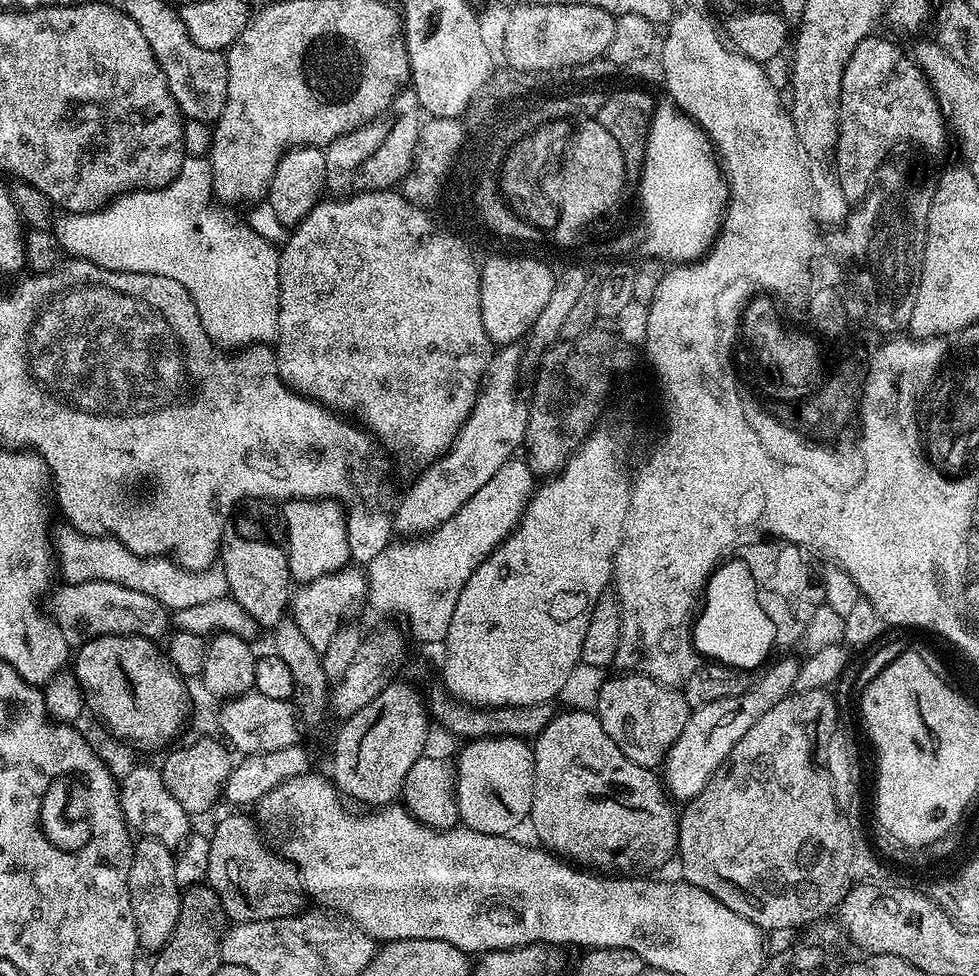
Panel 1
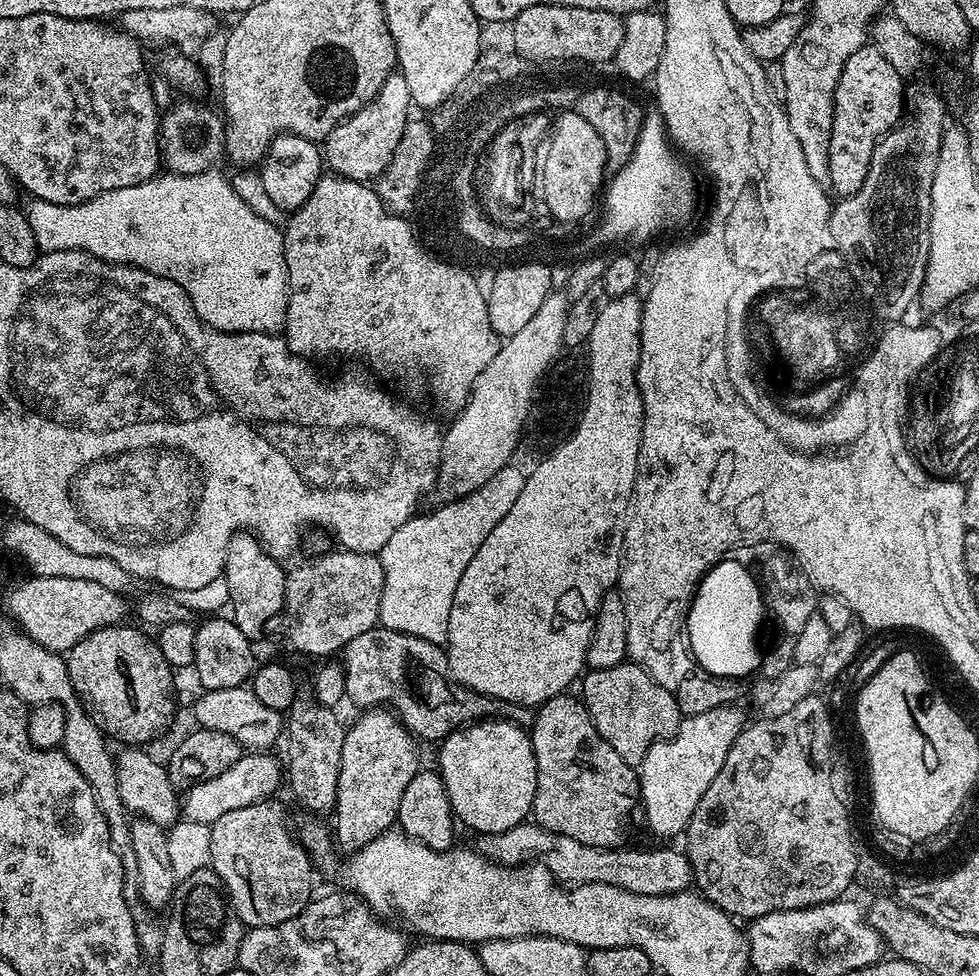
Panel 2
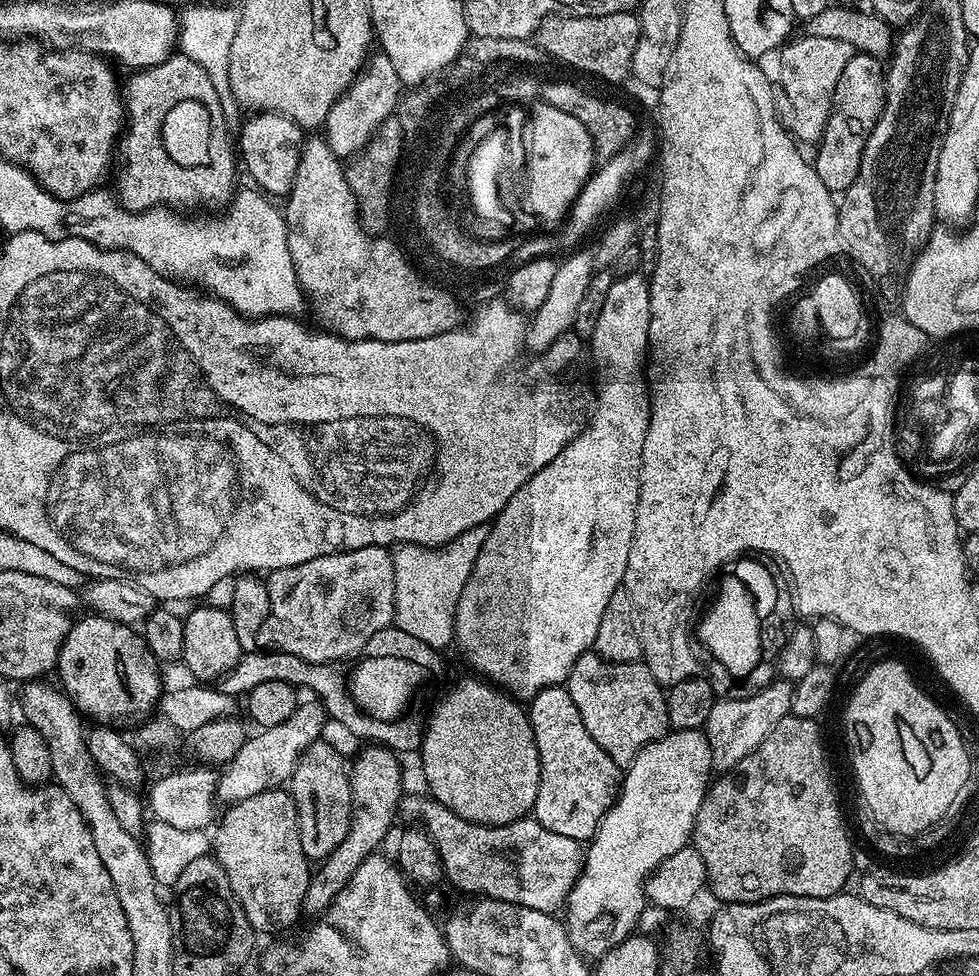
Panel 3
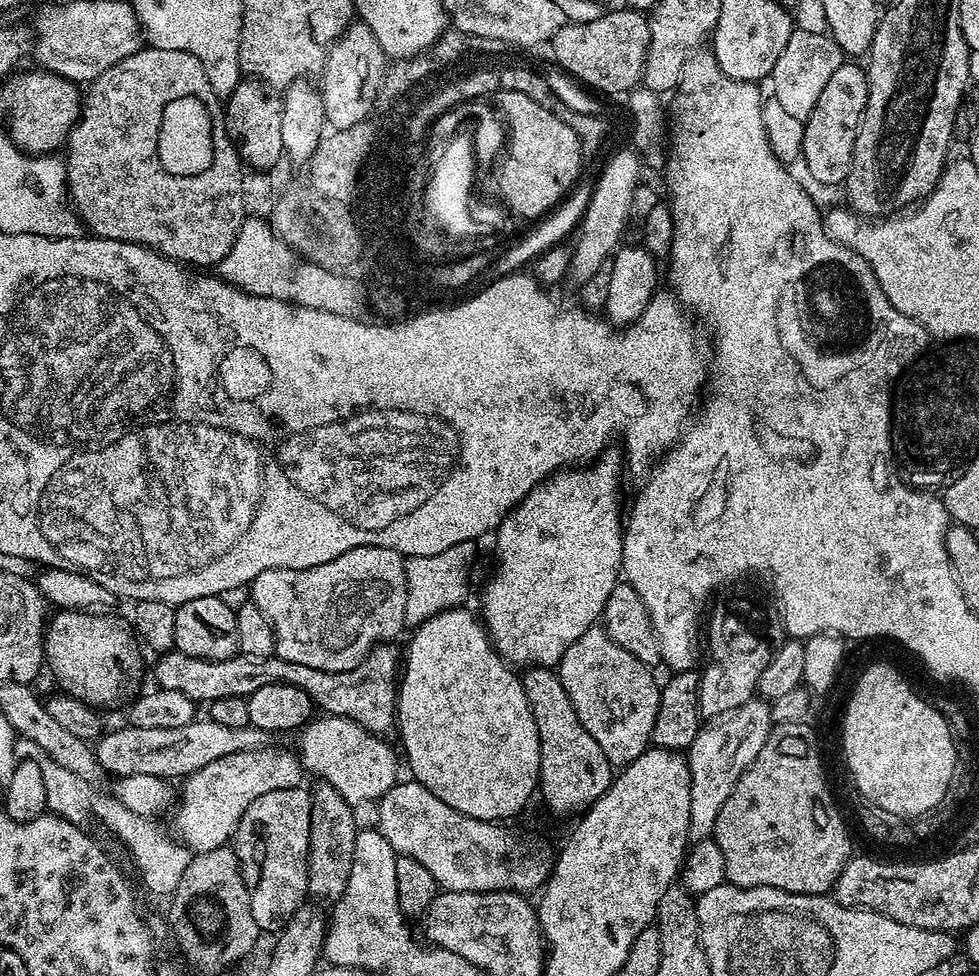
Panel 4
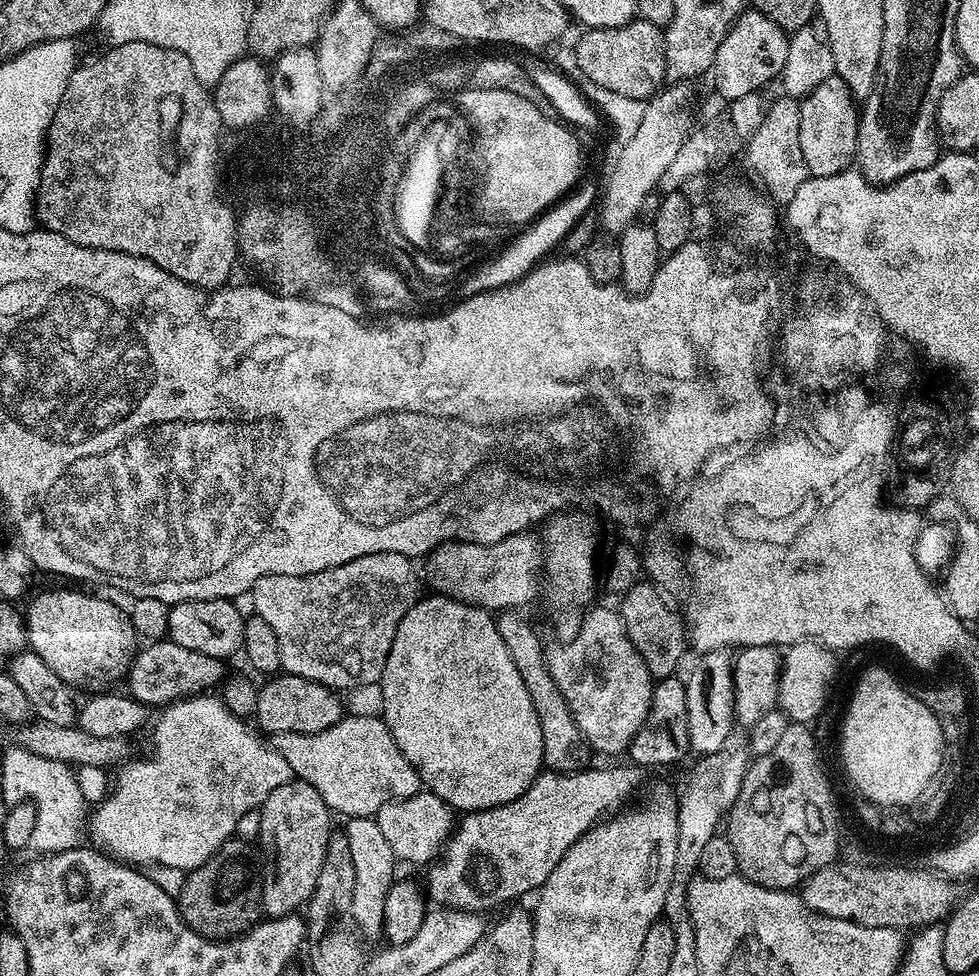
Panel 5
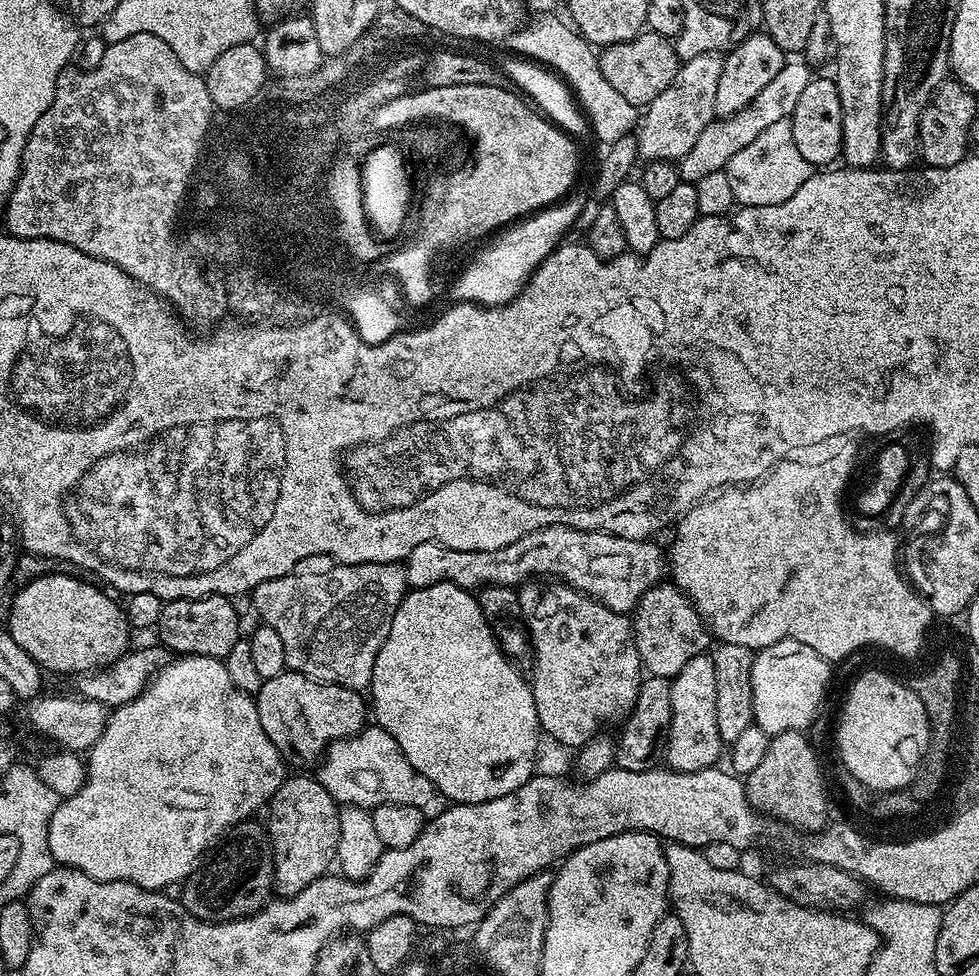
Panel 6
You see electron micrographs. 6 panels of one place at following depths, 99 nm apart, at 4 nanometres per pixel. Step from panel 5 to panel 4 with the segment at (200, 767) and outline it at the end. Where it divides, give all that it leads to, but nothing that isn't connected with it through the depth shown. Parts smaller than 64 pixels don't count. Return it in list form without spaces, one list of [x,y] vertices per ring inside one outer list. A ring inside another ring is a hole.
[[[279,746],[218,758],[218,762],[202,766],[202,770],[193,772],[183,781],[184,789],[179,789],[178,803],[174,808],[175,835],[179,843],[193,853],[225,847],[233,839],[242,814],[246,814],[254,798],[262,798],[262,794],[270,794],[270,790],[299,788],[303,781],[300,779],[305,779],[305,776],[299,755]]]

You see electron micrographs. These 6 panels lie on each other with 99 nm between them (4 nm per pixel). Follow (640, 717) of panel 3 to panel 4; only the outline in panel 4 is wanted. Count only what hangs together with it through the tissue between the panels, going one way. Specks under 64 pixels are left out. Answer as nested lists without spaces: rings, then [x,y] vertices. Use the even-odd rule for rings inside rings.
[[[593,626],[574,642],[562,654],[558,665],[558,675],[562,686],[566,686],[566,694],[570,694],[570,702],[574,706],[574,714],[578,714],[578,722],[586,726],[586,734],[602,746],[602,754],[617,769],[624,768],[634,758],[638,758],[652,744],[652,731],[654,730],[654,718],[658,718],[658,702],[660,701],[661,685],[656,684],[652,677],[653,669],[644,664],[634,654],[622,650],[610,638],[610,634],[604,631],[603,627]]]

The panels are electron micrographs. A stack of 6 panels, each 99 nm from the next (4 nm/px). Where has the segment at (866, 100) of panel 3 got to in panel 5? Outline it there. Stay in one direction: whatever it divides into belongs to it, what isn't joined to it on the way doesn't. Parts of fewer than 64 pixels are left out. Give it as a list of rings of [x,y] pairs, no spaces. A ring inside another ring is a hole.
[[[834,74],[826,78],[826,82],[814,86],[810,95],[799,101],[799,105],[798,143],[802,145],[808,175],[829,176],[849,171],[856,158],[856,139],[860,125],[858,101],[850,86],[846,86],[846,82]]]

